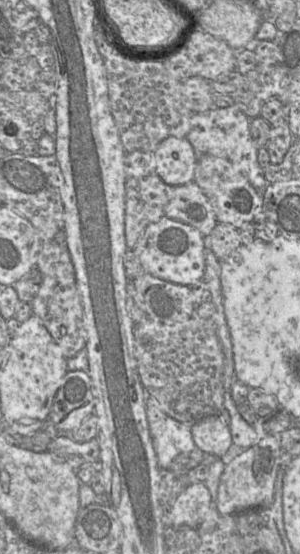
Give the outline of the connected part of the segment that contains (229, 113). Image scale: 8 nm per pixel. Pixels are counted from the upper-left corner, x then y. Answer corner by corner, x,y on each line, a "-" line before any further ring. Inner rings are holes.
236,105
226,108
213,107
206,112
192,114
186,138
193,147
197,161
205,154
225,158
239,168
256,190
263,191
268,182
264,176
264,169
257,160
258,147
250,133
250,121
251,119

